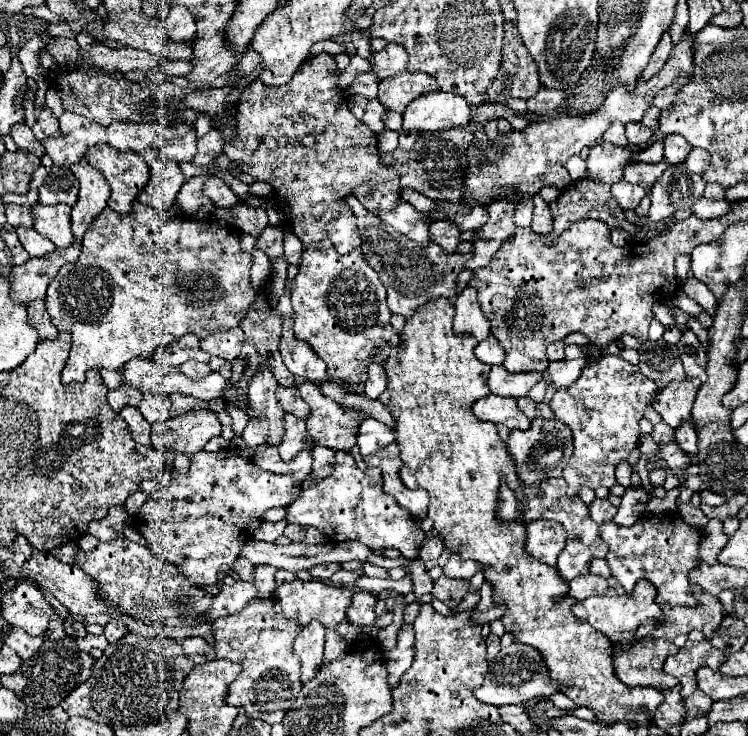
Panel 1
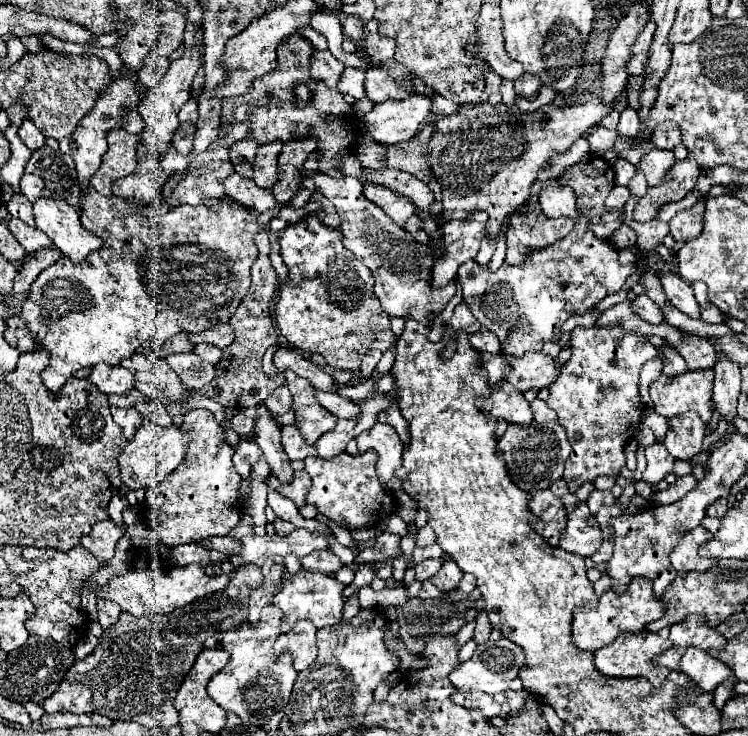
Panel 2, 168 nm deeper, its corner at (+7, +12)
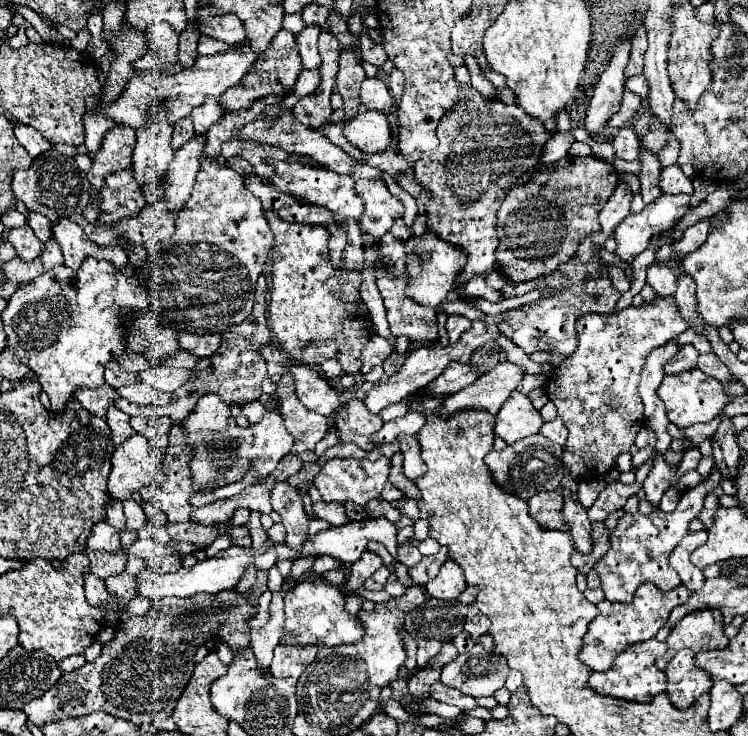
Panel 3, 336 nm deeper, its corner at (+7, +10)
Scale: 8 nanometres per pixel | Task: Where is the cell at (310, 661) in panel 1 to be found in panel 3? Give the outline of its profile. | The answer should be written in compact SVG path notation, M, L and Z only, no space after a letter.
M278 644L274 650L274 660L270 666L270 672L276 678L300 678L300 674L306 670L306 666L310 662L314 662L316 658L316 646L304 646L304 648L296 648L296 646L282 646Z

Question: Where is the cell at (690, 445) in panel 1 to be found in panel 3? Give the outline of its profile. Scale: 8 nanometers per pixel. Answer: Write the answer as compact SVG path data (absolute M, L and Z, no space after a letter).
M696 448L686 450L686 452L684 452L684 458L682 458L682 462L680 462L678 470L676 470L676 476L674 476L674 480L672 480L672 484L670 484L670 486L676 486L676 484L678 484L678 478L680 478L680 476L684 476L686 472L696 470L696 468L698 468L698 462L700 462L700 458L702 458L700 450L696 450Z

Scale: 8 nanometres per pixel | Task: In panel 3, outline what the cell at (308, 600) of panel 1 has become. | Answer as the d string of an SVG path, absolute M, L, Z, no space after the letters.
M314 580L314 582L298 582L294 590L286 592L286 628L282 644L286 646L340 646L354 644L364 636L364 628L358 616L352 616L344 608L344 594L336 586Z

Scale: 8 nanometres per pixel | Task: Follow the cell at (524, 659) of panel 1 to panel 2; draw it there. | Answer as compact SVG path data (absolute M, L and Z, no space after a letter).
M500 638L498 642L488 640L486 644L480 644L476 648L476 652L468 662L462 662L460 668L450 674L450 682L460 690L480 690L486 694L500 694L508 690L514 678L518 678L518 672L524 666L524 660L526 660L524 650L514 642L506 638Z

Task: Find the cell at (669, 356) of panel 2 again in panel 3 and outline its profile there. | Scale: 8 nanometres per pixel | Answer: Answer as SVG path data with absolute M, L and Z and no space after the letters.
M686 344L664 365L665 374L674 375L692 370L696 368L696 360L698 360L698 350L692 344Z

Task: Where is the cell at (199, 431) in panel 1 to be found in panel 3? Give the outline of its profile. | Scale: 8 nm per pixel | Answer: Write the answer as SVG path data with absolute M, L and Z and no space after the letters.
M134 434L120 444L110 462L112 472L108 476L108 490L116 500L126 500L132 492L138 492L154 482L162 482L164 478L162 454L150 450L146 438L140 434Z

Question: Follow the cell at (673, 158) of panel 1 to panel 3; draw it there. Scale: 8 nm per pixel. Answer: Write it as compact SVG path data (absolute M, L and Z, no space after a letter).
M652 120L648 132L642 138L642 146L652 152L658 152L658 150L662 150L664 144L666 144L666 126L662 126L662 122L658 122L658 120Z

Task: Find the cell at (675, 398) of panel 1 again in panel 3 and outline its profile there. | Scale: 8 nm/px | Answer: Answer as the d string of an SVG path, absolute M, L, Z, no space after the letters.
M694 368L694 370L688 370L686 374L676 374L676 376L664 376L660 388L658 388L658 396L664 400L666 404L666 412L668 412L668 418L672 424L676 424L678 428L688 428L696 422L710 422L712 418L716 418L722 408L726 404L730 404L732 400L726 396L724 392L724 386L706 376L702 370Z

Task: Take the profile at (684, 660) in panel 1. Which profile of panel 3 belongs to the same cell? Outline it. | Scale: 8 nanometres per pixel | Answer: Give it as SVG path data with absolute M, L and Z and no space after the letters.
M710 608L692 612L670 628L666 644L666 654L656 662L658 670L664 670L672 656L682 648L690 648L692 652L726 648L728 638L724 634L724 616L720 614L720 610Z

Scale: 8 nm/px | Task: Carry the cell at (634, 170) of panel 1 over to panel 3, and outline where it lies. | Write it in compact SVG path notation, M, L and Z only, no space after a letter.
M668 166L666 170L662 170L660 188L664 194L694 194L692 180L684 176L680 166Z

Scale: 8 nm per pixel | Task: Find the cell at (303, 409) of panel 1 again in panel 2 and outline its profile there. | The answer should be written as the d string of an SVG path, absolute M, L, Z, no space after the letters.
M278 386L268 398L266 398L266 408L270 408L270 412L274 414L274 418L278 420L278 424L294 424L294 406L292 406L292 394L290 390L284 386Z

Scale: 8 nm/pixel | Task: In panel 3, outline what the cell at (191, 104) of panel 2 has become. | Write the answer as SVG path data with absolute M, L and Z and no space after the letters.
M208 98L202 106L192 110L192 120L194 120L194 130L196 134L206 134L212 124L216 124L222 116L226 116L228 110L222 108L218 98Z

